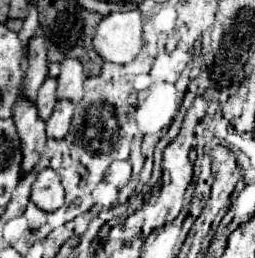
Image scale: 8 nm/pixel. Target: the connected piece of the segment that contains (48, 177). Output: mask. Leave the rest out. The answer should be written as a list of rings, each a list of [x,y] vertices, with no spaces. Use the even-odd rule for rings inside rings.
[[[46,168],[38,172],[32,184],[32,202],[44,212],[54,212],[64,204],[64,188],[56,170]]]

